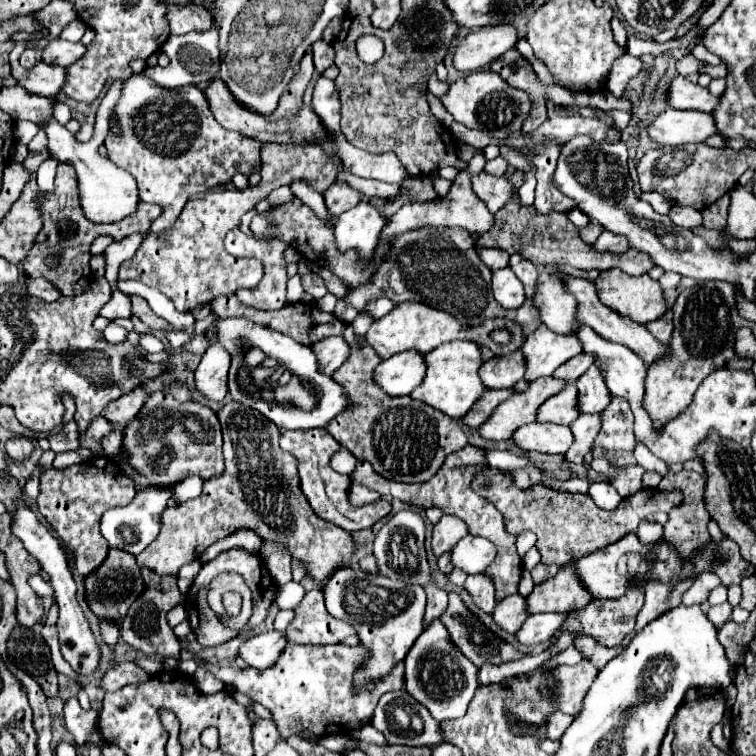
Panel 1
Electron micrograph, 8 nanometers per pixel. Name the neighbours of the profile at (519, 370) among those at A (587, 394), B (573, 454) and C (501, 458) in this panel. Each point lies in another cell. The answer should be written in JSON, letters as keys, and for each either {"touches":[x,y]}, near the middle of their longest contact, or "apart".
{"A":"apart","B":"apart","C":"apart"}

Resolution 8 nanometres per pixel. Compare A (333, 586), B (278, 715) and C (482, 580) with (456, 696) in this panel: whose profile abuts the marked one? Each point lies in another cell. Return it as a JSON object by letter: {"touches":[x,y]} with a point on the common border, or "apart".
{"A":{"touches":[414,641]},"B":{"touches":[403,675]},"C":"apart"}

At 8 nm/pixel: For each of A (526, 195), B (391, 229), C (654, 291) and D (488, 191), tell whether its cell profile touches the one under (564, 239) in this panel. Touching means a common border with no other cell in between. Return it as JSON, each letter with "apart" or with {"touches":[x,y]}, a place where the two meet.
{"A":{"touches":[519,194]},"B":{"touches":[489,228]},"C":{"touches":[623,271]},"D":{"touches":[508,197]}}

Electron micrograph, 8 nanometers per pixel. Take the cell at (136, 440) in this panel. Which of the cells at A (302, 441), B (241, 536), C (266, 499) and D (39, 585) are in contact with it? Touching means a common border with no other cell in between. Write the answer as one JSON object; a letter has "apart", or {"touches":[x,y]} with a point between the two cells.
{"A":"apart","B":"apart","C":{"touches":[222,448]},"D":"apart"}

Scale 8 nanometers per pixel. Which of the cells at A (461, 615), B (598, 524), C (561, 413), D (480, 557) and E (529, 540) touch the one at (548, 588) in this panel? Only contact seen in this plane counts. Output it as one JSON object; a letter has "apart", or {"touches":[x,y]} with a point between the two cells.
{"A":"apart","B":{"touches":[568,561]},"C":"apart","D":"apart","E":"apart"}

